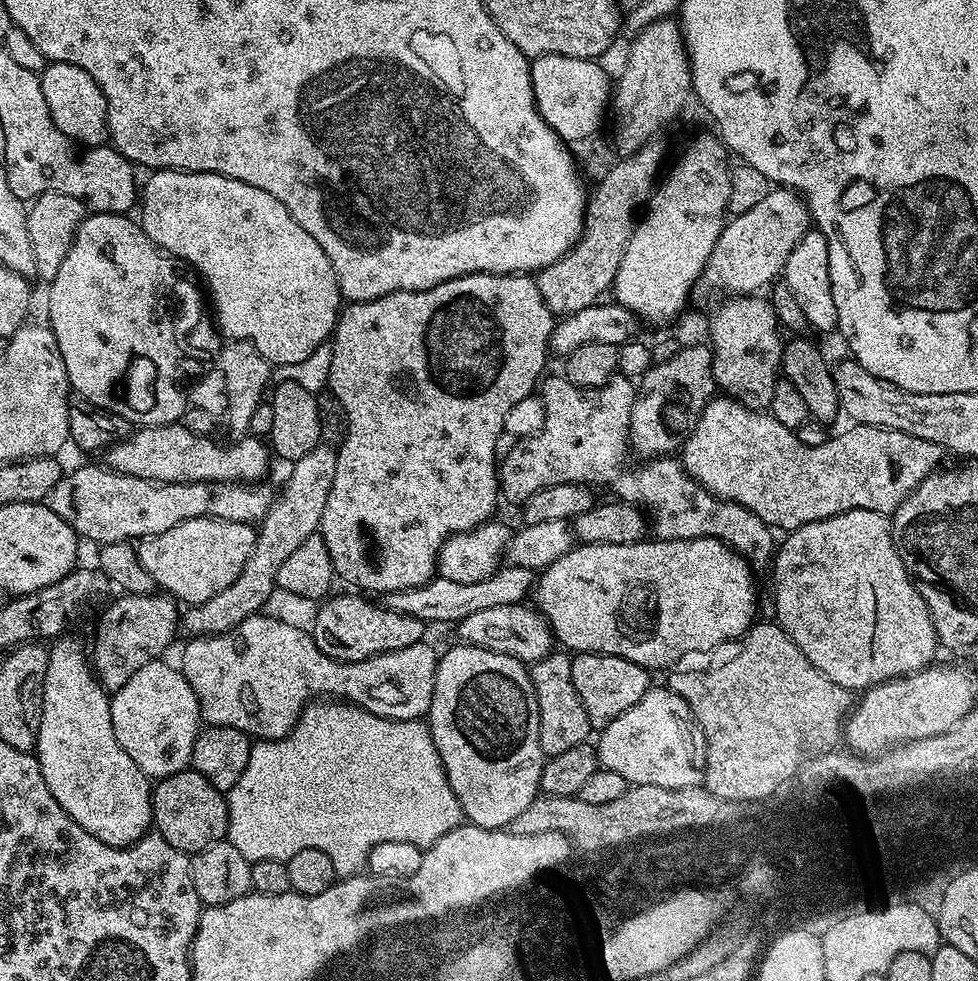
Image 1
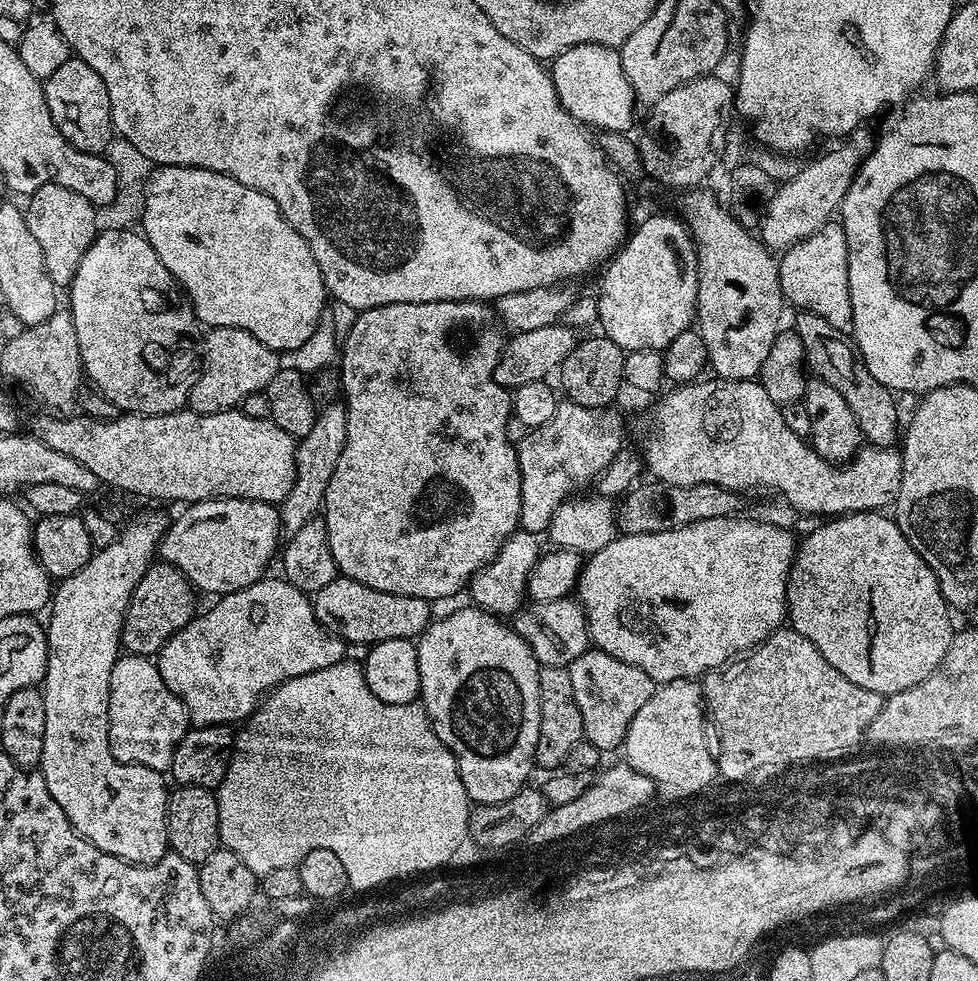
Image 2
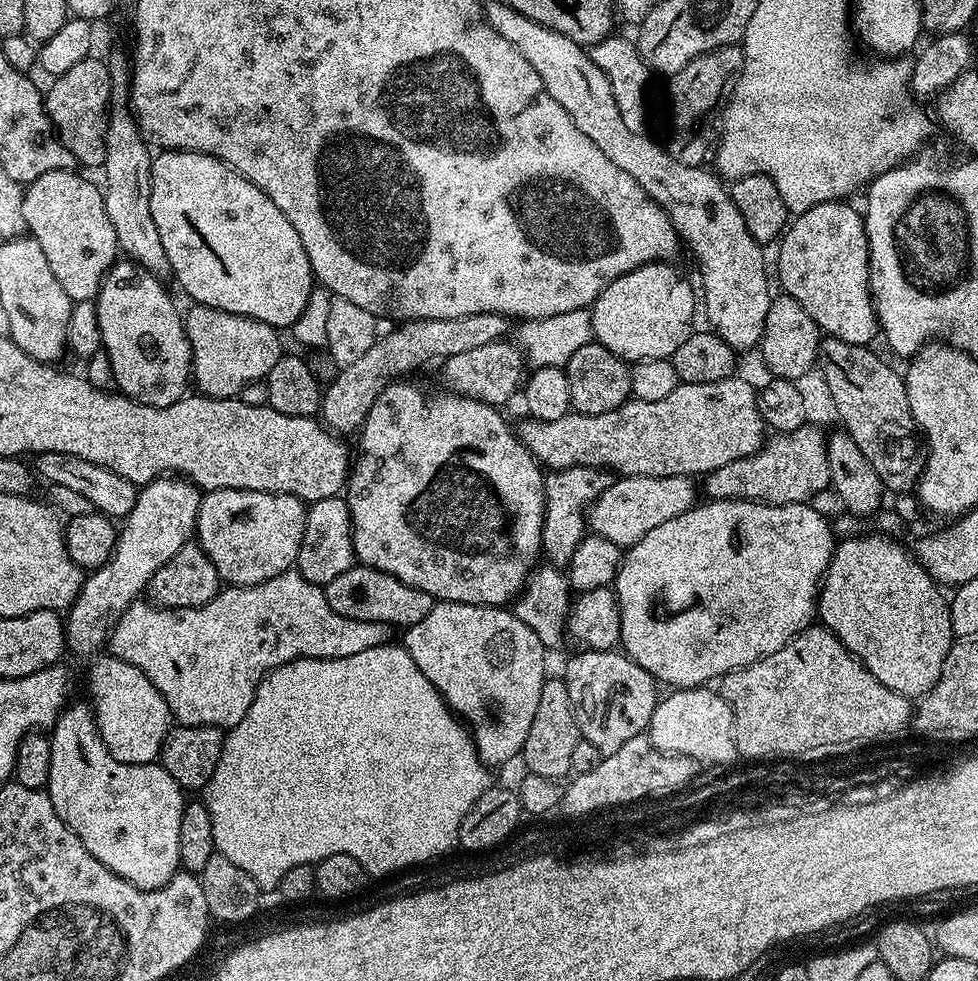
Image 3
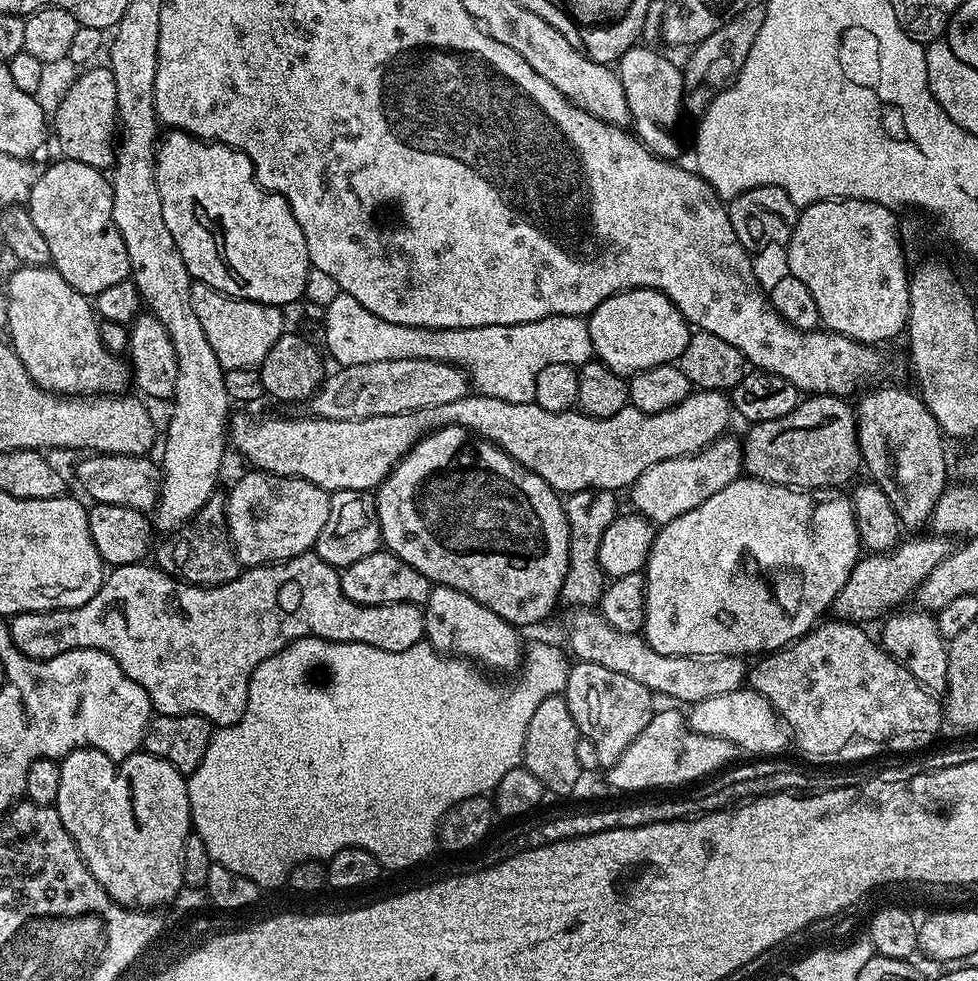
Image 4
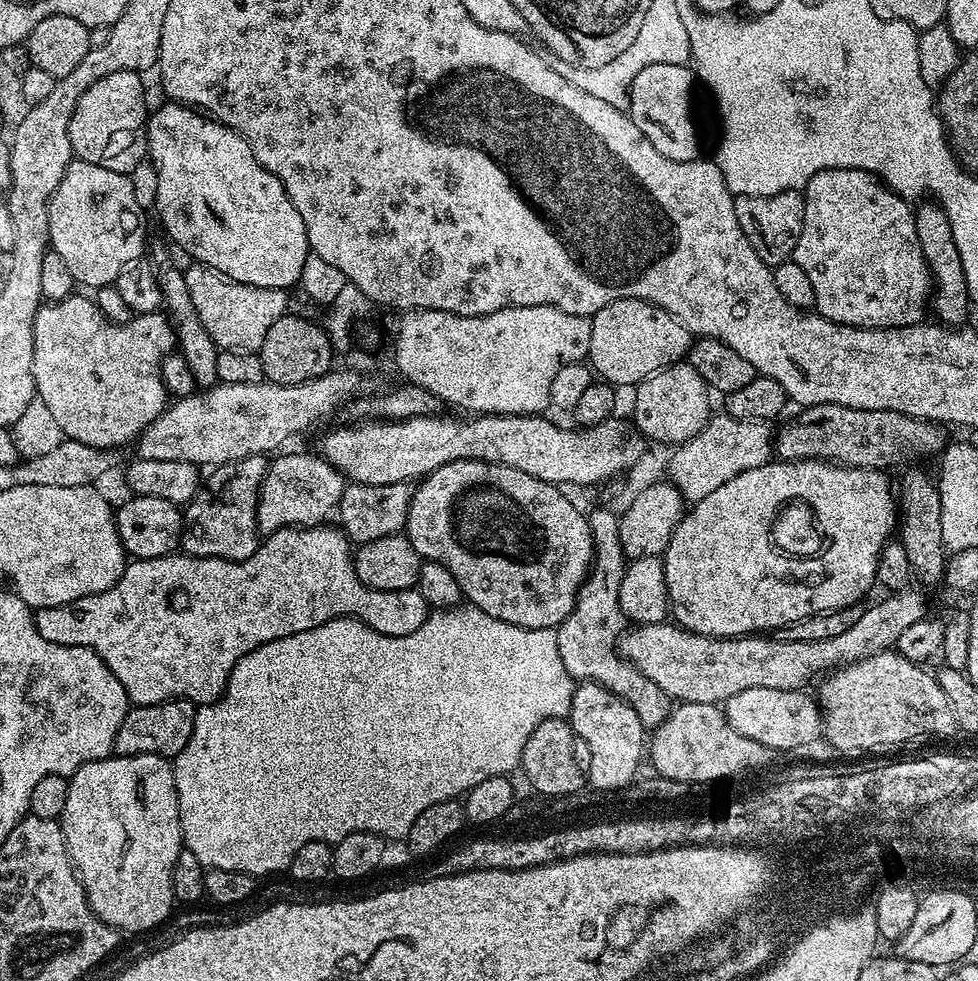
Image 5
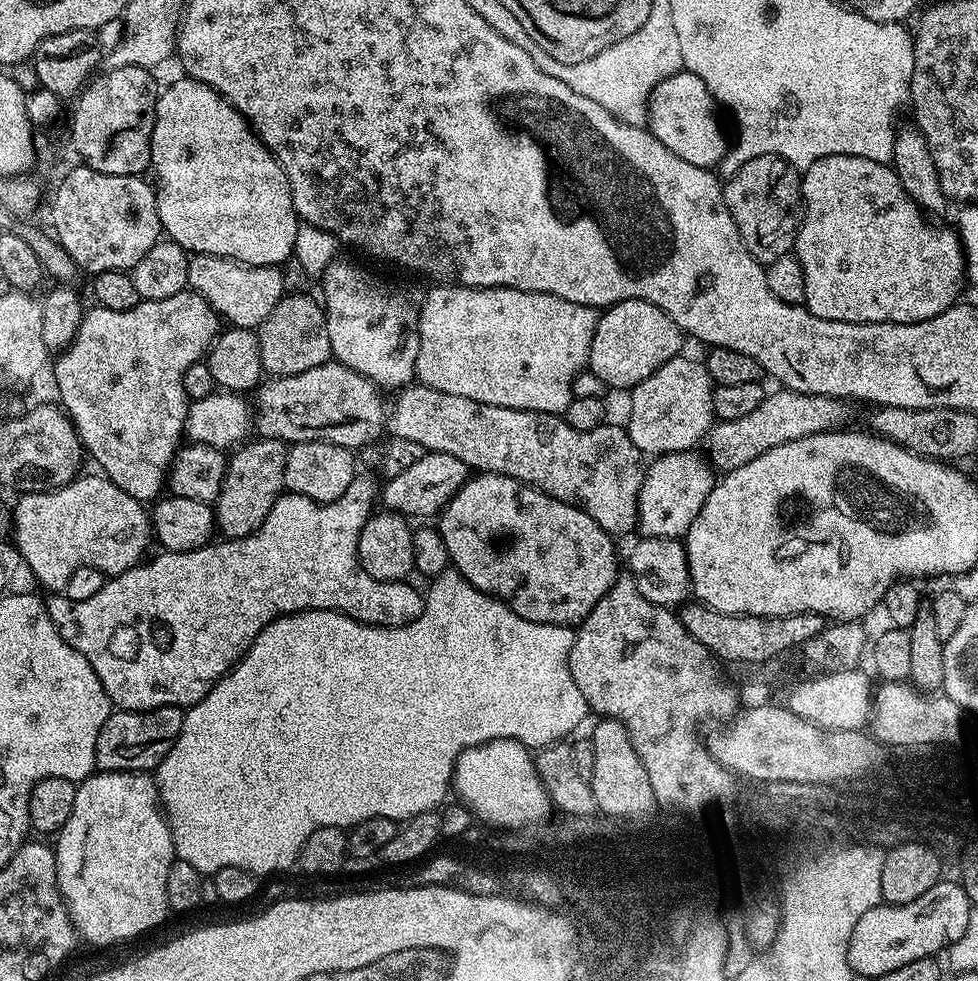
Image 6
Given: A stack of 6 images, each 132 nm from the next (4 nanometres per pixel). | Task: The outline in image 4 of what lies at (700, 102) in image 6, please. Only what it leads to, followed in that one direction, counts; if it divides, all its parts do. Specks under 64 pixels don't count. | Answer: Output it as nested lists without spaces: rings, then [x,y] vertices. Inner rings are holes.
[[[637,46],[626,50],[618,61],[618,75],[632,115],[630,124],[640,143],[662,160],[675,161],[680,152],[680,111],[684,108],[684,74],[672,60],[652,48]]]

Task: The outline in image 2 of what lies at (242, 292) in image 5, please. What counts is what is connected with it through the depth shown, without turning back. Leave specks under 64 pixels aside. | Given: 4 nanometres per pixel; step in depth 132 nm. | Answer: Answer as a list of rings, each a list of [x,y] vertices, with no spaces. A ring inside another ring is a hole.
[[[214,328],[207,333],[204,340],[204,361],[200,364],[200,373],[194,376],[192,388],[188,392],[187,407],[194,412],[202,414],[214,414],[226,412],[243,405],[244,399],[255,392],[264,392],[267,389],[270,378],[280,371],[280,356],[258,342],[250,333],[241,328]]]

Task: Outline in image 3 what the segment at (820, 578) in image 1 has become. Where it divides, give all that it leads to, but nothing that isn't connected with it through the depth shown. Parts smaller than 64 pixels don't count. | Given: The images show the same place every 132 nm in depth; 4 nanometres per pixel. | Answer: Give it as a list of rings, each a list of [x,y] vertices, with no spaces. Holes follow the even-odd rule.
[[[873,534],[874,536],[852,536],[849,540],[844,540],[835,545],[832,549],[832,561],[828,564],[828,570],[824,573],[823,581],[820,585],[820,594],[818,597],[818,620],[823,627],[829,632],[835,632],[836,636],[842,642],[842,646],[846,646],[848,651],[855,654],[860,663],[870,670],[870,674],[874,674],[874,678],[878,678],[878,682],[882,682],[882,686],[890,686],[890,690],[894,690],[898,694],[909,698],[919,698],[925,696],[934,686],[934,682],[938,682],[938,678],[942,674],[942,666],[946,662],[946,654],[952,649],[954,637],[952,634],[952,609],[946,596],[943,596],[941,589],[933,580],[930,573],[920,565],[919,560],[911,551],[908,552],[899,544],[899,539],[893,538],[891,535]]]

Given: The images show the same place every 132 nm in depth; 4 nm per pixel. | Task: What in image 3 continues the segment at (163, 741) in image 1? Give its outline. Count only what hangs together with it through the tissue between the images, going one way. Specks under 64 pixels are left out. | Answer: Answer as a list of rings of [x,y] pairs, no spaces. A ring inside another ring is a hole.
[[[111,654],[104,655],[95,661],[97,664],[93,666],[92,673],[88,676],[88,692],[92,695],[90,707],[96,717],[96,729],[100,731],[102,742],[118,762],[153,763],[159,757],[162,742],[173,723],[172,711],[166,706],[164,696],[156,689],[154,682],[150,682],[150,678],[146,678],[146,674],[138,670],[138,666],[130,666],[130,662],[122,662]]]

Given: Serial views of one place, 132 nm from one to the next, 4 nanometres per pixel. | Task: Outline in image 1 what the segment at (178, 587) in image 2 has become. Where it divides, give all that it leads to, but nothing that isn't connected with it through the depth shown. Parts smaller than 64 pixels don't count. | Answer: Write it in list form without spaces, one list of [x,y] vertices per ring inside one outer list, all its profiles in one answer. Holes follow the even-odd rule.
[[[167,594],[117,595],[118,598],[100,616],[96,637],[90,644],[90,663],[100,687],[111,694],[117,692],[146,662],[163,657],[172,644],[182,620],[177,601]]]

